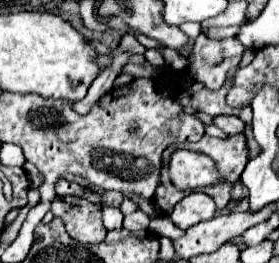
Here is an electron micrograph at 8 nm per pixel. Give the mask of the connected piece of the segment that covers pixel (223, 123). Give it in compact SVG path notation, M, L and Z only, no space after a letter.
M216 116L214 118L214 126L224 130L226 134L244 132L244 122L240 118L236 118L236 116Z

